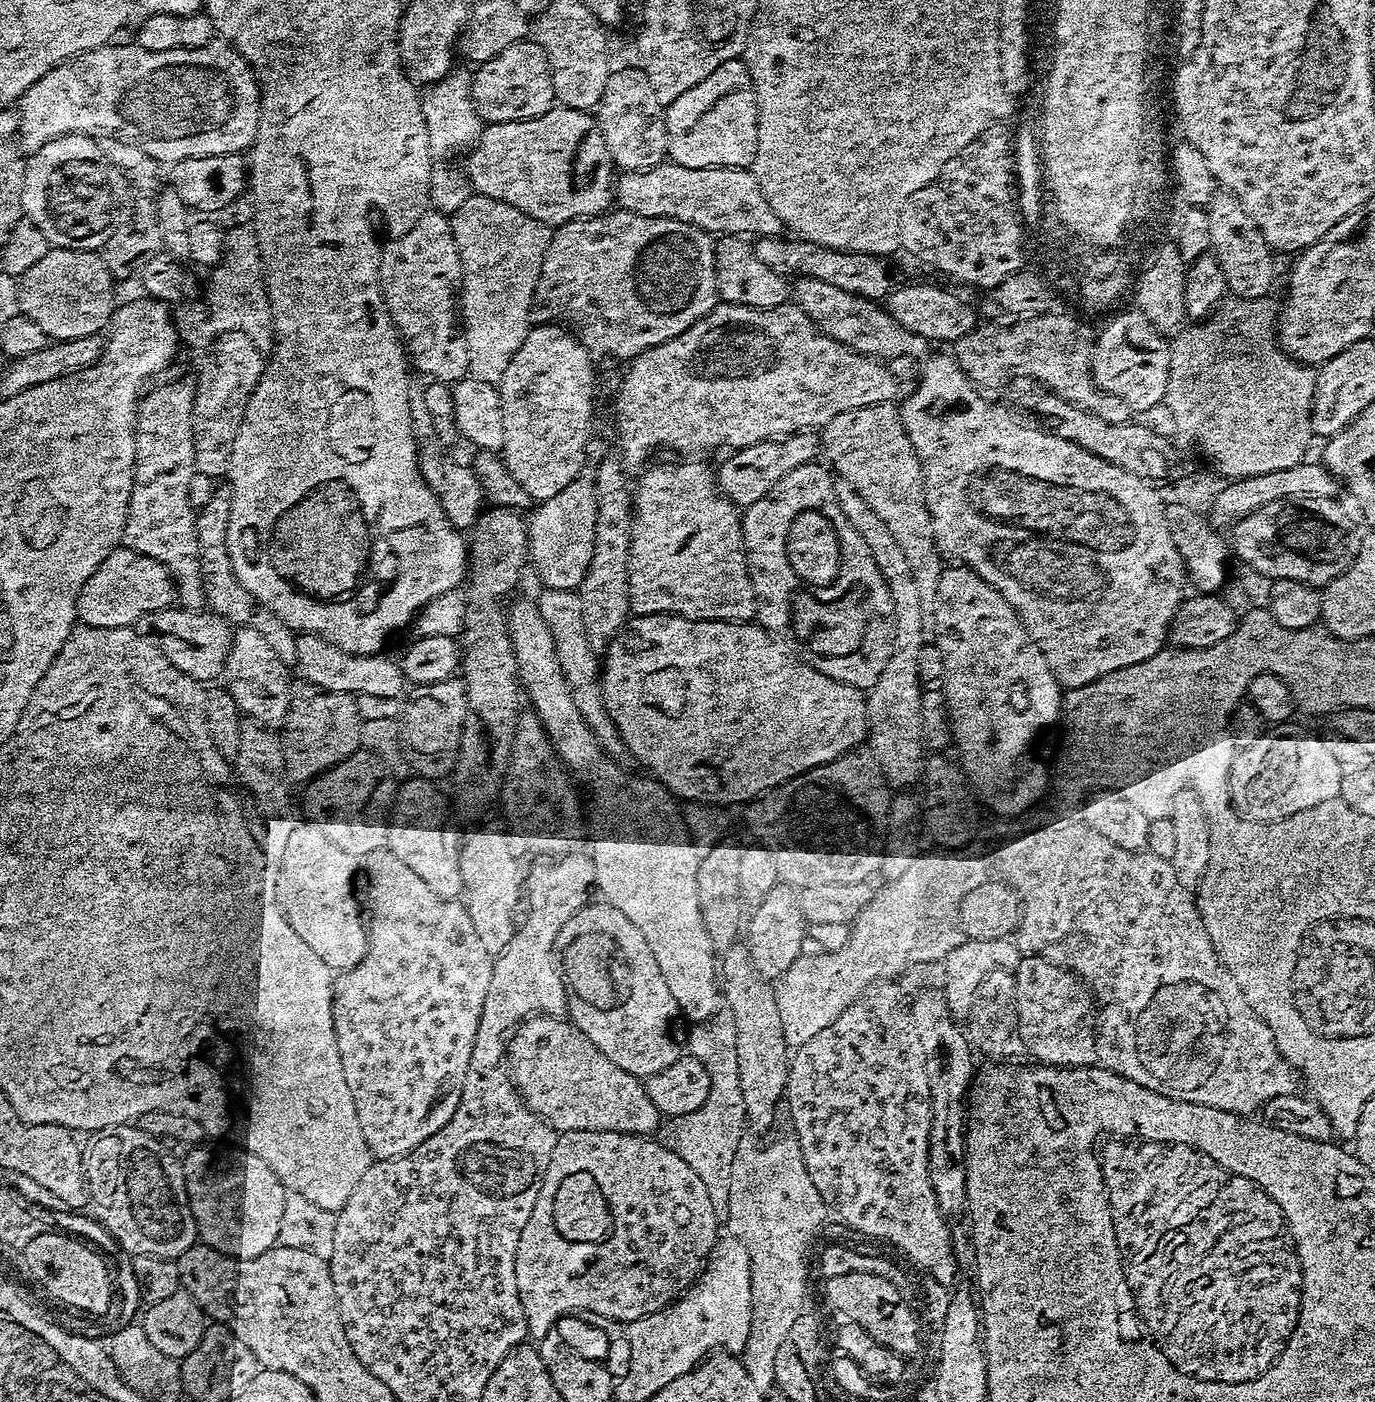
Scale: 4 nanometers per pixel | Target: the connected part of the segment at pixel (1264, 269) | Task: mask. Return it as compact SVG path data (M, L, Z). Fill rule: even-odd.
M1220 190L1206 205L1210 222L1210 252L1222 266L1222 274L1228 283L1228 292L1238 300L1262 300L1269 295L1276 280L1276 264L1272 261L1273 249L1262 238L1262 234L1250 222L1246 210L1229 192Z

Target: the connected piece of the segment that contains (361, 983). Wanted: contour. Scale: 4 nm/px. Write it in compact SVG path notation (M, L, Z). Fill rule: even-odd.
M390 850L381 851L372 862L372 869L368 872L368 884L372 887L372 904L376 907L376 925L373 923L370 928L369 952L358 966L335 977L332 1013L338 1054L342 1058L346 1086L350 1086L350 1098L354 1098L354 1110L358 1114L362 1138L366 1138L366 1146L375 1159L397 1160L407 1152L413 1152L419 1144L426 1142L426 1138L436 1136L438 1130L442 1130L442 1126L450 1122L454 1110L460 1104L466 1074L470 1070L470 1054L474 1054L478 1022L486 1006L486 993L490 987L490 978L494 978L496 960L493 949L478 930L471 911L460 900L438 898L438 894L434 894L434 890L430 890L430 886L426 886L426 882L422 882L422 878L418 878L418 874L410 870L410 866L406 866L406 862L402 862L402 858L398 858Z

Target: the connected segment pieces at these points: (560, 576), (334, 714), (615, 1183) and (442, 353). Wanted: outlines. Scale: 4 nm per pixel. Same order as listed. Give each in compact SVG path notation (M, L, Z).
M584 474L577 476L570 486L566 486L566 490L558 490L554 498L543 501L531 513L532 520L530 516L527 521L530 564L536 567L544 588L579 589L590 566L590 554L594 554L596 499L594 483L586 477Z
M297 687L292 694L288 716L282 725L284 771L289 781L307 785L321 772L333 768L360 748L362 715L352 693L324 692L316 687Z
M625 1132L563 1133L554 1146L554 1154L550 1158L550 1170L546 1170L538 1202L534 1202L534 1214L530 1214L530 1222L526 1222L526 1230L522 1230L522 1238L518 1242L516 1255L518 1294L526 1310L529 1337L536 1342L543 1340L559 1316L593 1312L594 1315L605 1316L608 1320L627 1322L642 1318L646 1314L654 1314L667 1304L674 1303L699 1280L704 1265L708 1262L710 1250L718 1239L716 1227L718 1221L714 1214L714 1206L710 1202L710 1194L706 1194L702 1178L698 1178L698 1174L694 1174L694 1170L690 1170L690 1166L686 1166L686 1162L682 1162L682 1158L678 1158L678 1154L671 1152L659 1139L627 1136Z
M429 210L406 230L406 234L389 239L380 249L380 289L392 323L400 333L413 369L429 381L437 380L449 386L469 375L470 350L464 337L460 290L464 286L464 271L458 246L452 237L452 222L445 213Z

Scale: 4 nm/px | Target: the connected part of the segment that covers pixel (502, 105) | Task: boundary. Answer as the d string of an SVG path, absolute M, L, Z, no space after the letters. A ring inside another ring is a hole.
M532 38L506 46L502 54L472 72L472 101L481 121L488 124L538 118L554 107L555 98L548 59L542 46Z

